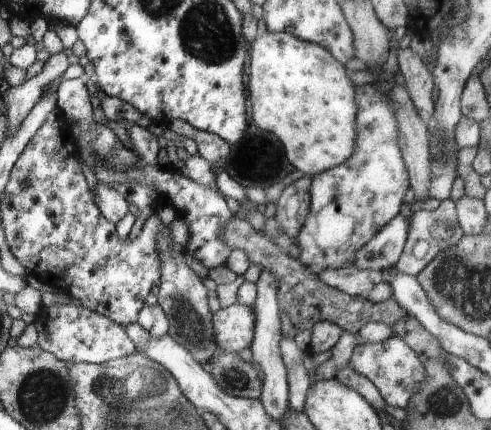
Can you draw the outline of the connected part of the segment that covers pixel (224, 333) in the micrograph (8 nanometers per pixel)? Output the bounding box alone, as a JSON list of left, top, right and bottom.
[213,302,255,353]

